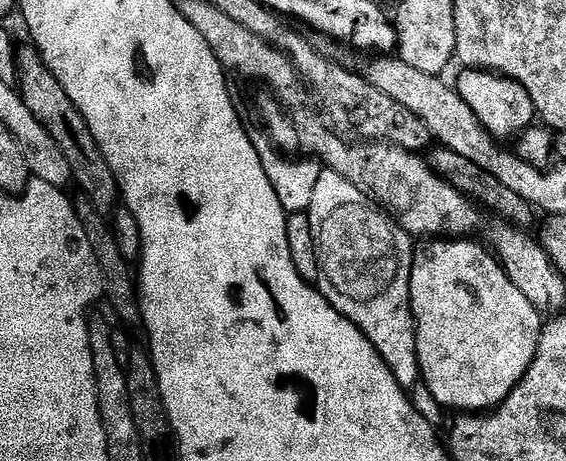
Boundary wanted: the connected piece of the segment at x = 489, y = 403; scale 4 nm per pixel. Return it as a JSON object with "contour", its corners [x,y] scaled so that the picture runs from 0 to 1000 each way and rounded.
{"contour":[[[834,521],[772,523],[769,529],[756,534],[760,536],[756,551],[746,553],[730,573],[728,597],[723,592],[717,603],[721,659],[735,727],[735,792],[740,818],[746,822],[746,837],[749,829],[758,859],[774,879],[793,881],[795,887],[806,889],[802,894],[862,894],[875,883],[885,881],[901,859],[901,850],[908,850],[908,842],[922,824],[922,816],[929,816],[929,807],[947,770],[940,759],[940,742],[933,742],[933,716],[926,716],[926,707],[919,707],[919,690],[912,690],[912,681],[905,681],[905,672],[898,672],[898,664],[890,664],[890,655],[883,655],[883,646],[876,646],[876,638],[869,638],[869,629],[862,629],[862,612],[855,612],[855,603],[848,603],[848,594],[841,594],[841,577],[834,577],[834,553],[841,551],[839,534],[841,525]]]}

